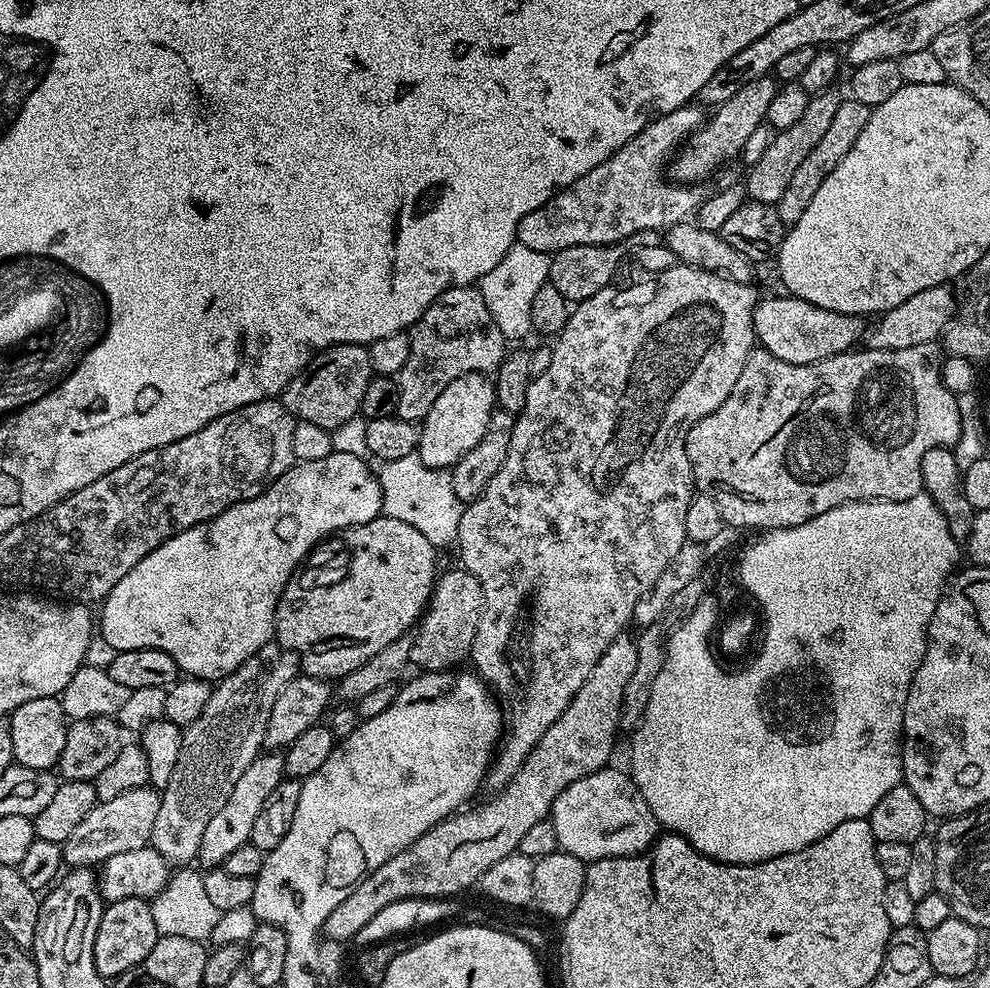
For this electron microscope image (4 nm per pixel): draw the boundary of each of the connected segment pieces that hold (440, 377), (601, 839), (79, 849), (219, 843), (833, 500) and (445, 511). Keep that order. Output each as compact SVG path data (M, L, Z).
M479 287L447 288L434 303L418 317L410 329L410 358L395 377L398 386L396 415L403 420L423 421L434 398L462 374L495 373L506 355L506 341L502 330L490 318Z
M615 766L599 768L594 774L578 778L578 782L566 786L566 790L562 790L554 802L550 819L558 834L560 848L585 862L605 860L608 856L639 856L656 843L662 832L661 824L654 818L646 798L642 798L631 775L627 771L619 772Z
M151 786L126 790L126 794L118 794L118 798L110 798L97 803L90 814L74 829L74 834L64 841L64 863L72 868L92 868L103 865L104 861L114 858L114 854L126 854L126 850L138 850L149 847L154 830L154 818L158 818L158 806L160 805L160 792Z
M268 750L254 758L250 766L246 766L246 771L242 773L242 778L230 790L230 798L226 798L226 803L222 805L222 810L210 818L206 826L206 831L202 834L202 846L200 847L199 863L204 863L205 869L222 866L238 846L247 844L250 841L250 830L254 830L254 822L258 819L258 814L262 811L262 806L266 803L266 798L270 798L270 793L274 791L274 786L285 779L284 758L279 751Z
M928 343L918 346L909 346L905 349L872 349L865 347L864 352L861 350L849 350L831 356L825 360L819 360L813 364L791 364L790 362L782 362L782 358L774 358L774 354L763 350L754 350L746 358L746 362L742 366L742 375L738 377L738 382L734 382L734 390L730 390L730 398L726 398L726 402L722 402L722 406L718 406L718 410L714 410L714 414L706 414L706 418L702 418L698 422L694 422L694 426L690 430L690 434L686 438L686 454L690 458L690 466L692 467L692 482L697 493L712 496L714 502L718 502L718 510L722 514L725 525L736 528L760 528L756 530L771 530L773 528L793 528L802 522L810 522L810 518L818 518L818 514L826 514L826 510L837 508L839 504L851 502L854 500L908 500L912 496L921 495L924 487L924 459L928 450L935 448L947 448L955 445L960 436L960 418L958 410L957 393L946 390L946 386L940 377L940 365L942 363L942 352L939 347L936 349L935 343Z
M416 452L405 458L385 461L380 468L377 480L383 498L381 513L409 523L425 534L427 540L437 548L453 545L465 505L454 493L451 471L426 466Z

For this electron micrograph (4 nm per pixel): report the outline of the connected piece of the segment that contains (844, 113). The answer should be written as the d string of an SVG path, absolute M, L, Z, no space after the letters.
M851 98L841 99L834 119L831 120L830 127L826 129L826 135L819 140L818 146L814 146L814 150L810 150L810 154L806 154L802 166L798 166L794 178L790 178L786 190L782 193L782 198L774 206L778 218L784 225L794 225L798 222L798 218L802 218L806 206L810 206L810 202L814 199L814 193L818 191L818 186L822 186L822 182L826 182L830 170L834 170L834 166L838 166L838 162L842 162L842 158L846 158L846 154L850 154L854 142L858 142L858 134L862 134L866 122L870 122L871 113L872 109L867 108L862 102Z

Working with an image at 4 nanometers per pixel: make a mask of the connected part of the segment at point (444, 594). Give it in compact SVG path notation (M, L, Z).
M455 567L437 575L428 607L424 609L412 636L410 658L420 672L447 672L463 665L460 663L463 660L465 663L472 655L474 634L478 634L478 622L484 612L482 586L467 568Z

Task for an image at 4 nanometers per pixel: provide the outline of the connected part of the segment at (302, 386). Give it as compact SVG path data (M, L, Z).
M332 344L316 353L310 363L284 387L282 403L289 417L331 430L358 415L362 394L366 394L366 386L373 375L365 345Z

